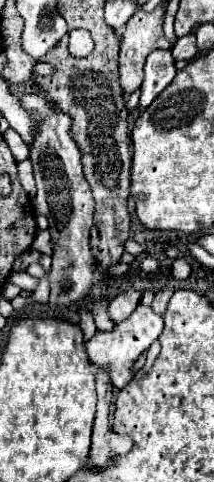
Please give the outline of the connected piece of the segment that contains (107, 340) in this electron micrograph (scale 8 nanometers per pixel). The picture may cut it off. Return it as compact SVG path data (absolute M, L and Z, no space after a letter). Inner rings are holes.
M138 307L126 321L118 323L114 327L114 331L98 331L88 343L86 343L86 351L90 355L90 359L98 365L98 367L104 367L108 371L108 375L112 377L112 385L122 389L122 385L130 383L132 377L134 377L134 371L132 371L132 365L134 361L140 357L142 351L146 351L152 341L158 339L158 335L162 333L162 325L164 325L164 319L158 317L150 307Z

